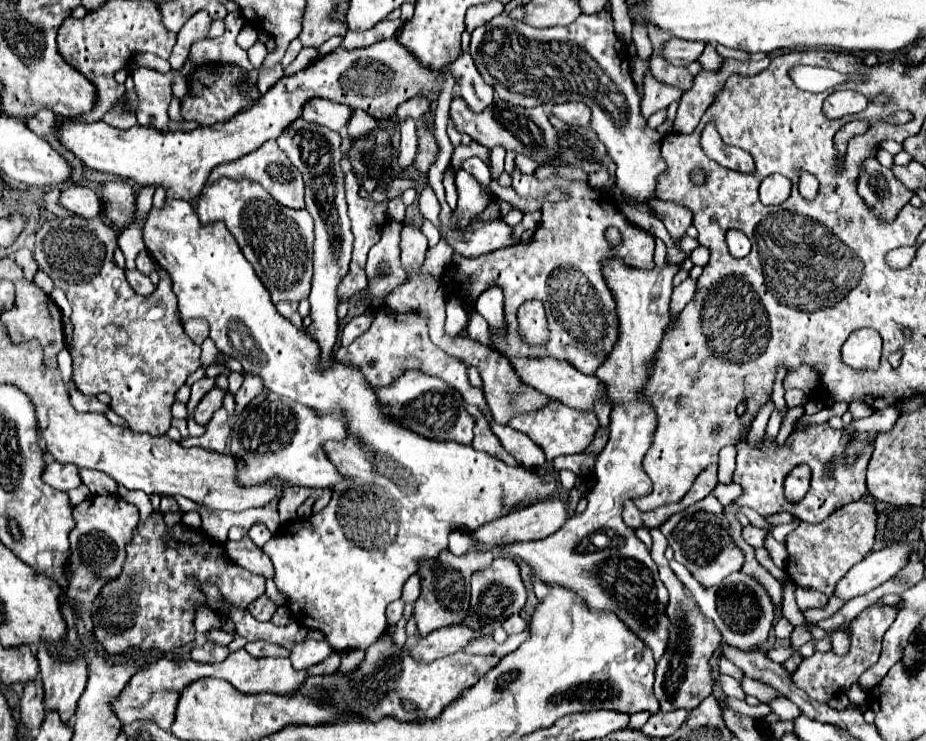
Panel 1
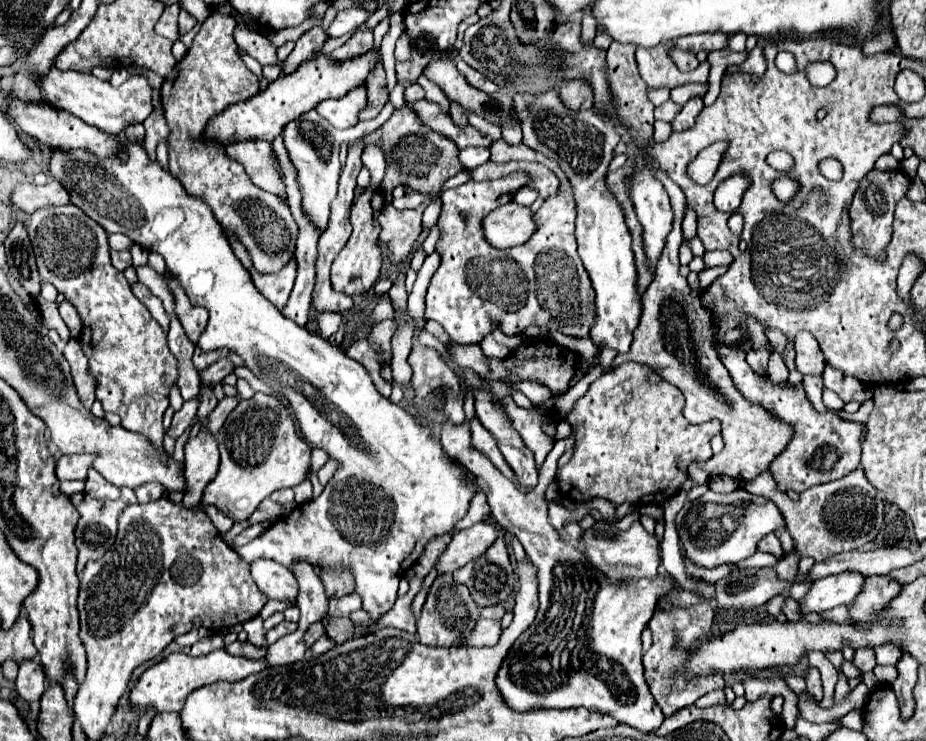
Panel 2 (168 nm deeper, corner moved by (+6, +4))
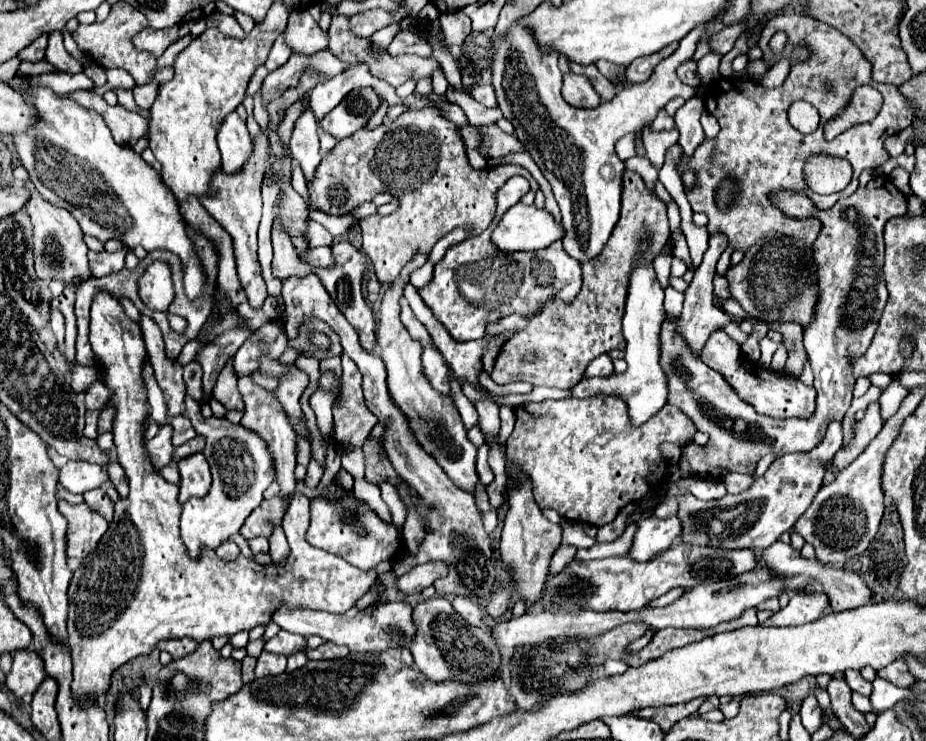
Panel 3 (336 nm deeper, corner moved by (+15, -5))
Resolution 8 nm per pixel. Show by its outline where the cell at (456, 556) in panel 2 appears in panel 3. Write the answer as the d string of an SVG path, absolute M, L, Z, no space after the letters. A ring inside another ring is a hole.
M424 563L424 565L416 565L412 567L408 573L404 573L402 577L398 577L396 585L398 591L404 595L410 593L420 593L424 587L432 585L438 577L444 577L448 569L444 569L444 563Z

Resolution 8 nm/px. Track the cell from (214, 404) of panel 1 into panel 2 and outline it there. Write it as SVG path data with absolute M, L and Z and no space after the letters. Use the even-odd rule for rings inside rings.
M197 396L197 398L193 398L193 400L185 402L183 408L181 408L179 412L175 412L175 416L173 416L173 424L171 424L171 428L167 430L171 436L181 436L181 434L191 426L193 418L197 416L199 402L201 402L201 398Z

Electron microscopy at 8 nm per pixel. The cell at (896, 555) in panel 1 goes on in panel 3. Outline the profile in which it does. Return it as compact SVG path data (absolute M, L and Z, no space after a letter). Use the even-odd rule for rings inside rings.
M794 593L784 609L780 609L768 621L764 621L764 627L798 627L812 623L822 617L828 605L830 601L826 593Z

